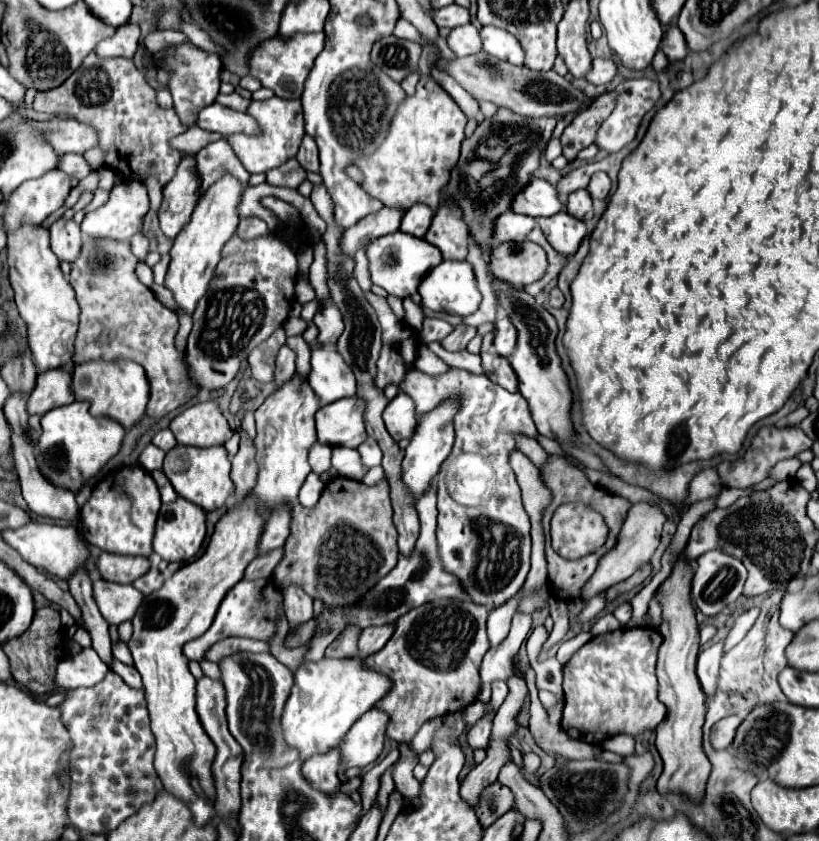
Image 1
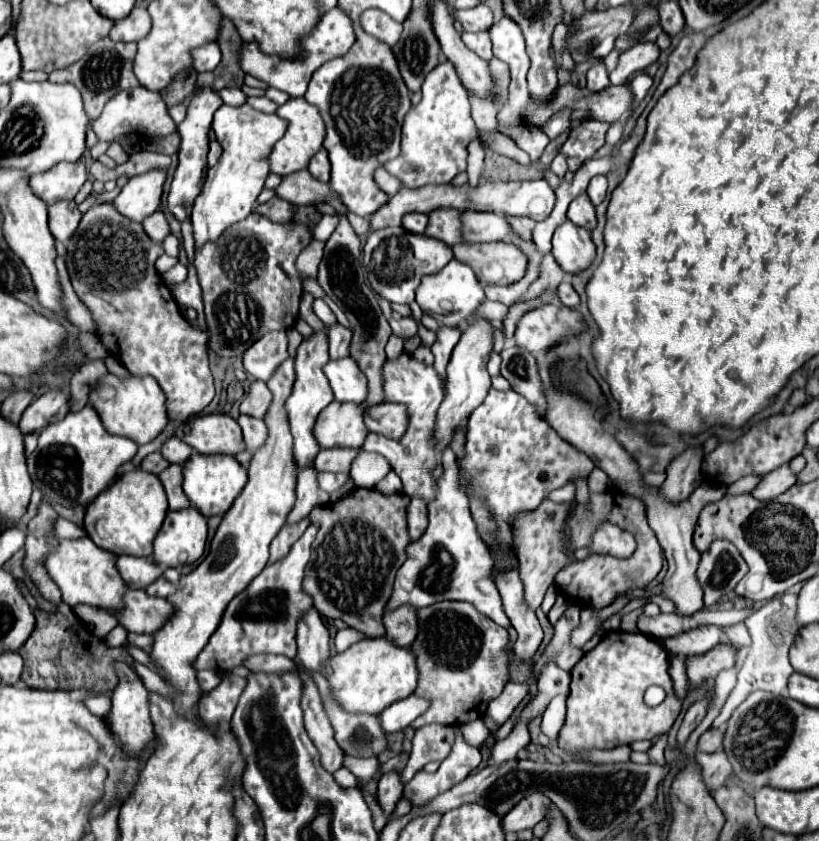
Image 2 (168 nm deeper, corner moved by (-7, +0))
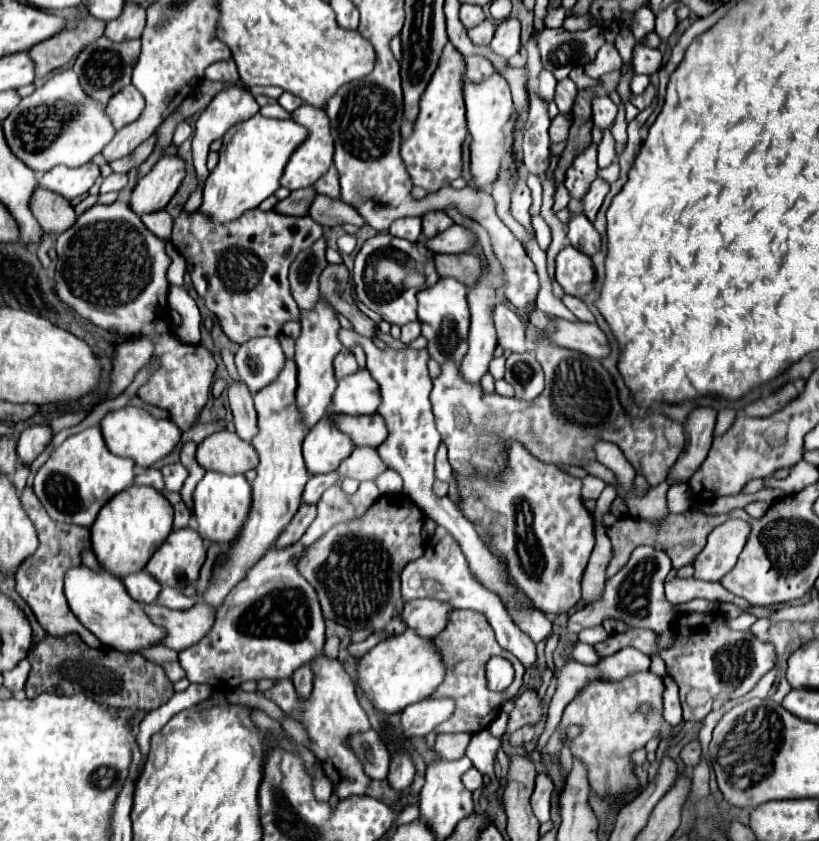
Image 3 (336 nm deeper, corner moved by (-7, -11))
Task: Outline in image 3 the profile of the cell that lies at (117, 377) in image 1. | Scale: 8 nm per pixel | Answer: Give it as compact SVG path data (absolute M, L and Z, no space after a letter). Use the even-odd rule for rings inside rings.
M126 406L120 410L108 412L102 418L100 426L102 426L102 434L108 450L112 450L116 456L132 458L140 468L150 468L154 462L166 458L182 438L182 430L174 422L170 422L168 418L154 418L138 406Z

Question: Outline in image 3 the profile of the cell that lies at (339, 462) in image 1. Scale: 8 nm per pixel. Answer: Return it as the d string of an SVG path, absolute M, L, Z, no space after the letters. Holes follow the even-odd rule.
M388 470L386 474L378 476L376 486L382 494L396 494L396 492L402 492L402 478L398 476L398 472Z

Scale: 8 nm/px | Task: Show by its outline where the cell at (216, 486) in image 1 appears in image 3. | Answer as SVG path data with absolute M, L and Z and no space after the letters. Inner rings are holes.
M206 472L206 476L198 482L194 490L194 516L198 520L198 534L202 538L214 540L214 542L232 542L244 522L248 520L252 506L252 490L244 476L228 476L220 472Z

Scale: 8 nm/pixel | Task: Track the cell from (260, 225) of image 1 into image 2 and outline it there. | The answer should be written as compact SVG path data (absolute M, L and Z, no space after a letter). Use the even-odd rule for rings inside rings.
M272 197L268 203L264 205L256 205L254 207L254 213L262 215L262 217L268 217L272 223L286 223L292 219L292 213L290 213L290 203L278 199L278 197Z

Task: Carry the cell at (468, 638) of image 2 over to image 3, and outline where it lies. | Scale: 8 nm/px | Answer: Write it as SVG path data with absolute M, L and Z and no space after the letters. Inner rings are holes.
M454 610L450 614L448 626L442 634L436 636L436 646L442 652L442 658L448 666L446 670L446 678L444 682L438 686L438 690L432 694L432 698L454 698L456 702L456 712L454 716L444 722L442 726L436 728L436 734L442 732L468 732L468 734L476 734L482 732L490 726L490 722L500 714L502 704L508 698L514 698L522 686L522 676L524 676L524 666L506 650L502 650L494 638L494 630L492 626L486 622L486 616L482 616L480 612L474 610ZM492 656L502 656L506 660L510 660L512 668L514 668L514 682L502 690L502 692L492 692L488 688L486 682L486 662Z

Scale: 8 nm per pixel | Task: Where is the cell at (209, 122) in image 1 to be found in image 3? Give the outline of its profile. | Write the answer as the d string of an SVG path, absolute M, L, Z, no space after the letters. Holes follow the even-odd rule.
M256 114L230 128L224 136L220 160L206 178L204 202L200 210L204 214L210 214L216 222L230 222L246 210L256 208L262 200L266 200L280 188L280 176L288 158L306 138L308 130L296 124L292 118L276 120L262 114Z

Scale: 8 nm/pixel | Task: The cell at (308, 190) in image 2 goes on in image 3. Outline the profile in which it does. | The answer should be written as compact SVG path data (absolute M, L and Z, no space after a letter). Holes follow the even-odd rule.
M318 194L318 198L312 202L310 206L310 216L320 222L322 226L342 226L346 222L356 224L356 226L364 226L366 220L358 214L358 210L354 210L354 206L342 202L342 200L332 200L326 198L322 194Z

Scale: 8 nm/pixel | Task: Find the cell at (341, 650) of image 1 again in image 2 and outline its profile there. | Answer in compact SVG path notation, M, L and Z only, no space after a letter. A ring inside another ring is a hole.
M352 489L348 495L344 495L342 499L338 499L336 503L328 503L322 507L314 507L308 515L310 523L318 523L318 535L312 543L312 557L310 563L306 565L306 573L304 573L304 581L302 581L302 589L314 599L314 607L328 619L342 619L348 627L360 631L364 637L382 637L384 635L384 627L382 627L382 615L384 615L384 605L386 599L390 599L392 595L392 583L394 583L394 575L396 571L402 567L402 563L406 561L406 547L410 543L410 537L406 535L406 495L404 493L396 493L396 495L382 495L376 489Z

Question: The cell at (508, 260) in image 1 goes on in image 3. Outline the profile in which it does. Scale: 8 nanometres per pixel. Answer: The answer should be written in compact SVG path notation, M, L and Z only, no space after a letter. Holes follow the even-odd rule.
M470 252L436 254L434 268L440 278L454 278L470 288L478 280L478 274L482 270L482 262L478 256L474 256Z

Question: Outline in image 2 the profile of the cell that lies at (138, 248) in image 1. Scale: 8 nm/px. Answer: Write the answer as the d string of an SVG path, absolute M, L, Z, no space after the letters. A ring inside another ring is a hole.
M156 211L154 215L150 215L150 219L146 219L144 223L144 231L146 235L154 241L154 243L162 243L166 235L170 235L170 229L168 229L168 223L166 223L166 217L162 211Z

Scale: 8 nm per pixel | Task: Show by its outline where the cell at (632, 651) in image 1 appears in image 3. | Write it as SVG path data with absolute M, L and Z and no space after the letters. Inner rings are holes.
M646 670L642 674L632 674L622 682L592 682L566 706L558 728L568 730L570 724L580 724L584 728L582 734L574 738L570 750L586 764L590 786L600 798L614 800L640 788L640 780L634 776L634 762L630 758L632 752L644 748L656 732L668 736L672 730L672 726L668 726L662 718L662 692L662 680ZM642 704L648 704L650 712L640 712Z

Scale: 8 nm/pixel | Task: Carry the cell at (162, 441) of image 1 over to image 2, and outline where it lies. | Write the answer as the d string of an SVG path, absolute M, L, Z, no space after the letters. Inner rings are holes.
M170 437L164 445L162 445L162 455L170 461L170 463L184 463L190 455L192 455L192 449L180 441L178 437Z

